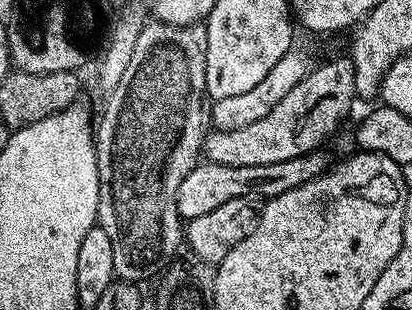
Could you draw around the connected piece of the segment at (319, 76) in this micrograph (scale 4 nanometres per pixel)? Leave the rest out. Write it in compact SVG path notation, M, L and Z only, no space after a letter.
M350 56L337 57L327 63L312 68L303 81L295 85L287 96L271 109L267 116L244 129L230 131L210 130L205 136L203 155L208 162L219 165L273 165L289 161L294 157L316 152L321 143L329 138L338 127L339 121L348 115L353 103L355 104L357 90L355 89L354 63Z

